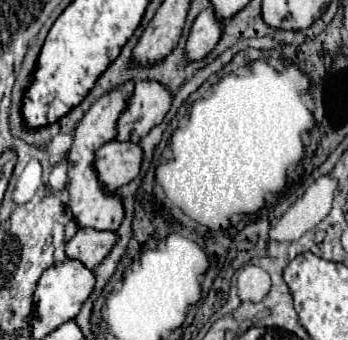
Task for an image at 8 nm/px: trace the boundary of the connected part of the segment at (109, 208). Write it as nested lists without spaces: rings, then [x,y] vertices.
[[[127,80],[125,84],[121,84],[121,88],[113,88],[113,92],[103,94],[87,110],[87,114],[83,116],[81,124],[75,130],[73,146],[71,146],[71,152],[67,154],[67,162],[69,162],[67,210],[75,216],[75,220],[79,222],[81,228],[117,230],[123,222],[123,216],[125,216],[123,200],[121,200],[121,196],[115,196],[115,192],[105,192],[105,188],[101,188],[101,182],[97,180],[97,172],[93,168],[93,156],[95,156],[97,148],[101,148],[103,144],[107,144],[109,140],[113,140],[117,136],[117,120],[119,120],[121,112],[127,108],[129,96],[133,94],[133,86],[135,86],[135,82]]]

